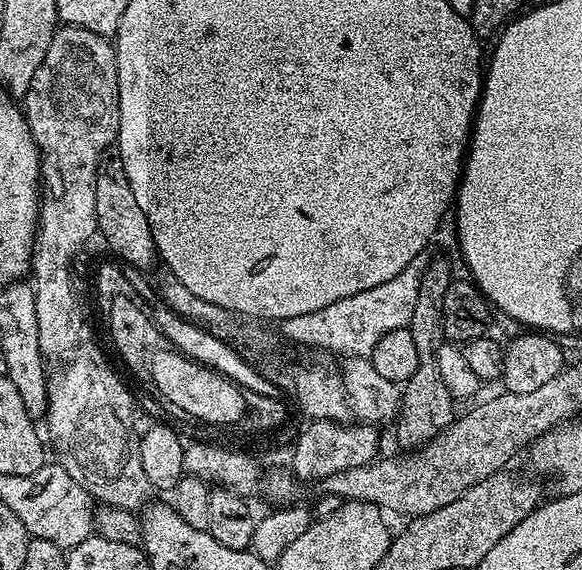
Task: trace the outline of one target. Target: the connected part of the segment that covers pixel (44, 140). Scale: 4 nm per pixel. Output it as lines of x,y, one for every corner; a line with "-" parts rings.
69,25
59,26
52,37
52,45
48,45
48,53
44,53
44,61
40,61
40,69
36,69
36,77
32,77
32,85
28,85
28,93
24,96
24,123
30,129
30,138
37,143
38,150
43,156
50,158
50,183
54,186
54,191
45,192
44,199
50,204
45,204
44,210
39,214
36,224
36,242
32,247
32,286
36,297
36,325
40,333
40,349
43,356
62,355
66,357
79,346
78,339
82,335
82,307
78,304
78,299
74,296
74,279
70,276
70,262
74,259
74,254
85,245
86,239
95,238
97,227
96,217
96,183
100,180
98,173
98,162
102,159
102,154
106,150
115,146
118,138
118,118
120,109
118,108
118,56
113,42
105,35
97,35
83,27
71,27

